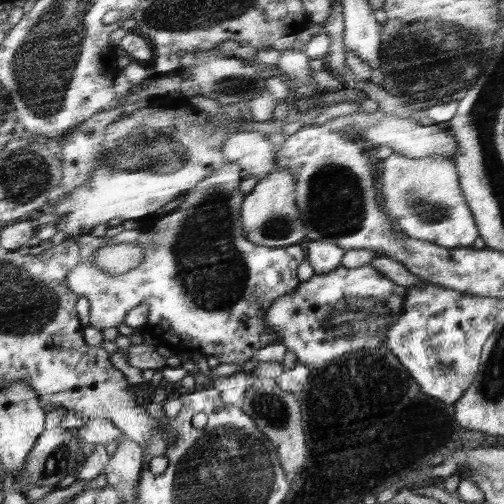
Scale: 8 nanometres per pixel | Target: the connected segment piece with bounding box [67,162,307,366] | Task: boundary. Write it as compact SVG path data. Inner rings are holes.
M228 162L218 172L206 177L196 190L185 195L184 202L174 210L148 222L148 226L136 230L124 230L115 236L94 237L89 232L75 238L81 247L82 258L76 269L68 274L67 286L77 296L84 296L90 306L90 325L98 329L117 327L124 323L130 310L146 304L148 306L147 329L175 356L200 352L205 357L215 356L224 364L244 364L262 346L274 345L275 336L267 326L267 312L280 298L298 290L297 269L307 258L303 244L284 248L258 246L246 237L243 230L242 200L244 194L238 190L242 182L242 167ZM134 243L143 250L142 263L138 267L114 276L102 272L94 263L96 250L100 247Z

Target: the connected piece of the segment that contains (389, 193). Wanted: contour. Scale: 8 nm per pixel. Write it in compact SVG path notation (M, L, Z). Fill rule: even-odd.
M393 152L378 163L384 210L399 220L410 238L431 242L444 248L472 247L478 238L478 225L463 194L455 162L441 154L424 158L408 158Z

